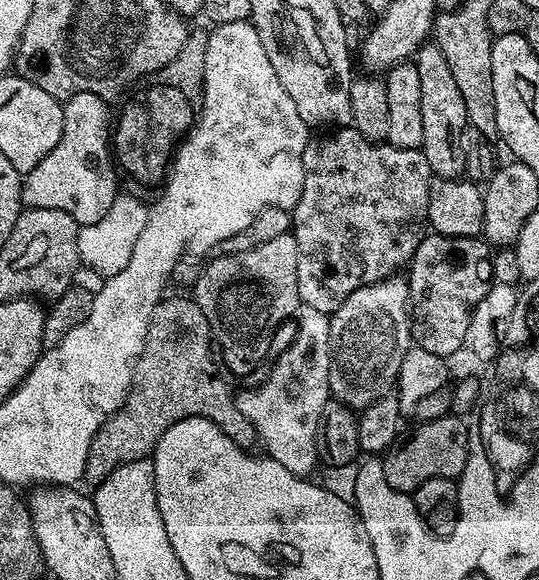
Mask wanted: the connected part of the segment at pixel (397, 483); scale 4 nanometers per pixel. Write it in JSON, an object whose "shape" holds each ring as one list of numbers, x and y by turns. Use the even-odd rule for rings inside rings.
{"shape":[[450,415,440,417,434,421,422,421,416,426,417,430,406,439,402,440,399,447,394,447,384,454,383,457,383,475,387,483,395,491,412,495,419,483,427,479,439,479,440,477,460,478,461,472,465,470,465,464,469,458,469,426,460,416]]}

